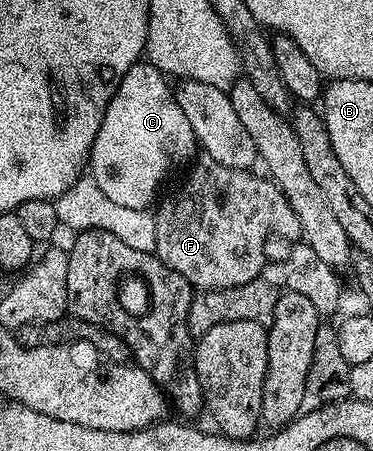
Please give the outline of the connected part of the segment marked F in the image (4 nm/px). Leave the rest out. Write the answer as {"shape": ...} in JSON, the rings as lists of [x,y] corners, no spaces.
{"shape":[[[202,154],[200,158],[201,160],[190,169],[185,184],[174,195],[167,196],[165,200],[162,198],[156,204],[158,207],[155,207],[157,219],[155,254],[168,267],[175,269],[175,273],[185,277],[196,290],[218,291],[245,285],[262,274],[261,267],[266,266],[263,245],[269,240],[270,235],[286,234],[287,204],[282,195],[272,190],[265,191],[262,195],[253,195],[256,191],[263,190],[265,183],[267,187],[264,174],[253,175],[252,170],[236,171],[227,165],[219,165],[219,161],[215,161],[210,155]]]}

